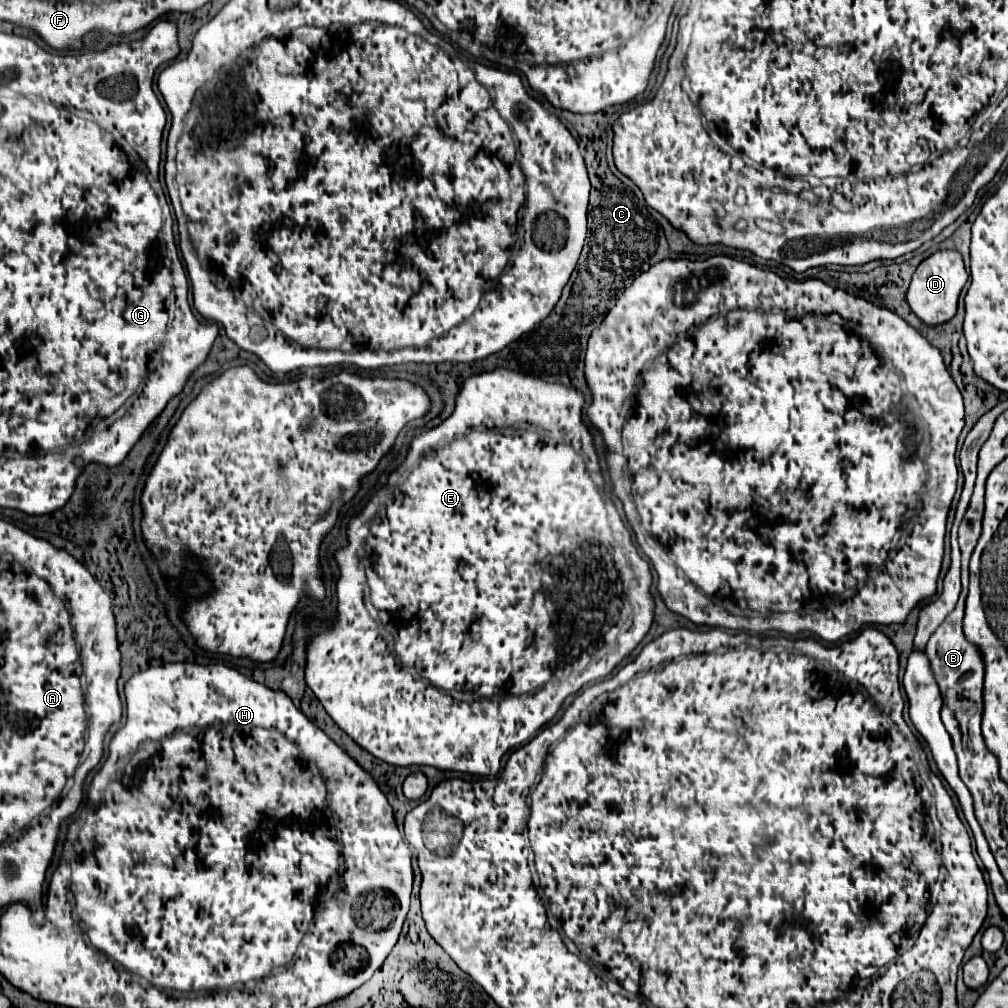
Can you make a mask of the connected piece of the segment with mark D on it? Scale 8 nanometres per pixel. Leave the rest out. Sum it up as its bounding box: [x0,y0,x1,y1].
[907,251,967,327]

